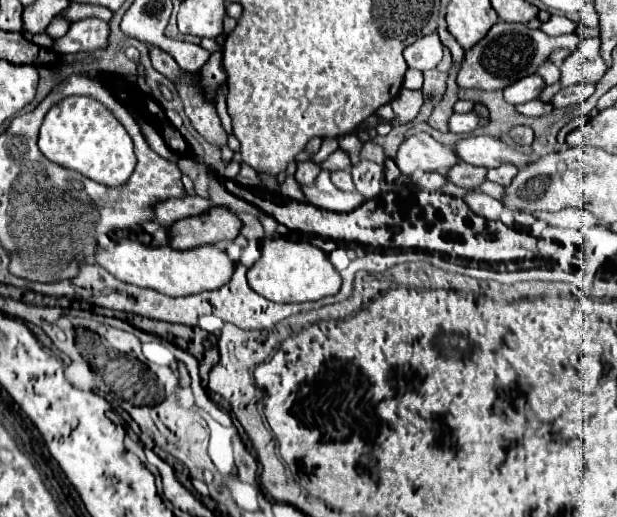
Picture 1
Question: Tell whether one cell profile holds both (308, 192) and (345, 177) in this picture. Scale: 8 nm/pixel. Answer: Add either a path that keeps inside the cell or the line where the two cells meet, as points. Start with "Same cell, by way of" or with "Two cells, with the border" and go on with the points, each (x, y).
Two cells, with the border (330, 172), (331, 182), (339, 190), (345, 192), (355, 191)

